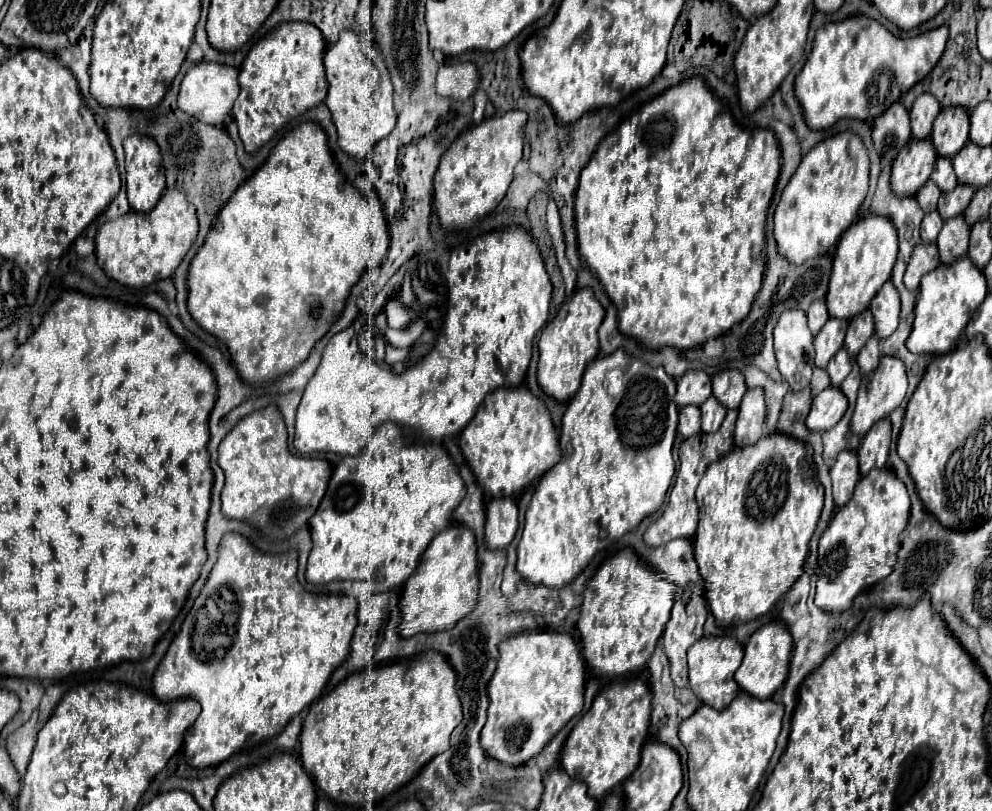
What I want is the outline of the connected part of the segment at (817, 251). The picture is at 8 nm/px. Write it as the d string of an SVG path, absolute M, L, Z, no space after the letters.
M840 132L832 138L818 142L800 162L798 170L790 178L788 186L782 192L780 204L774 212L774 238L778 254L784 256L788 262L800 266L802 262L828 254L838 244L840 234L856 220L860 204L868 194L868 152L862 144L860 136L854 132Z

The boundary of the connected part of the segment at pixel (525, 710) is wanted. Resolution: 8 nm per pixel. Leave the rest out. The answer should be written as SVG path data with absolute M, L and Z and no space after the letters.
M532 630L500 644L498 668L488 684L488 720L480 732L482 750L508 766L520 766L558 734L582 710L586 664L570 634Z

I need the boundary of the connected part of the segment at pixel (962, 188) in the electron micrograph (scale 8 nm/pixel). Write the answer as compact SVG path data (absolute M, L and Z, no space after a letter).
M966 184L956 186L952 192L942 194L942 198L940 198L940 202L938 202L938 214L940 214L944 220L964 214L964 210L966 210L966 206L970 204L972 196L974 196L974 186L966 186Z

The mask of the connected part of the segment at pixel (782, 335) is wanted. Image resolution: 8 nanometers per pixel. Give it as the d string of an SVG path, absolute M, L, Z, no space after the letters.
M794 308L794 310L786 310L786 314L780 316L780 320L774 328L774 352L776 352L776 360L778 360L778 370L794 392L804 390L810 384L812 368L814 368L812 340L814 340L814 336L810 334L808 318L806 318L804 310Z

